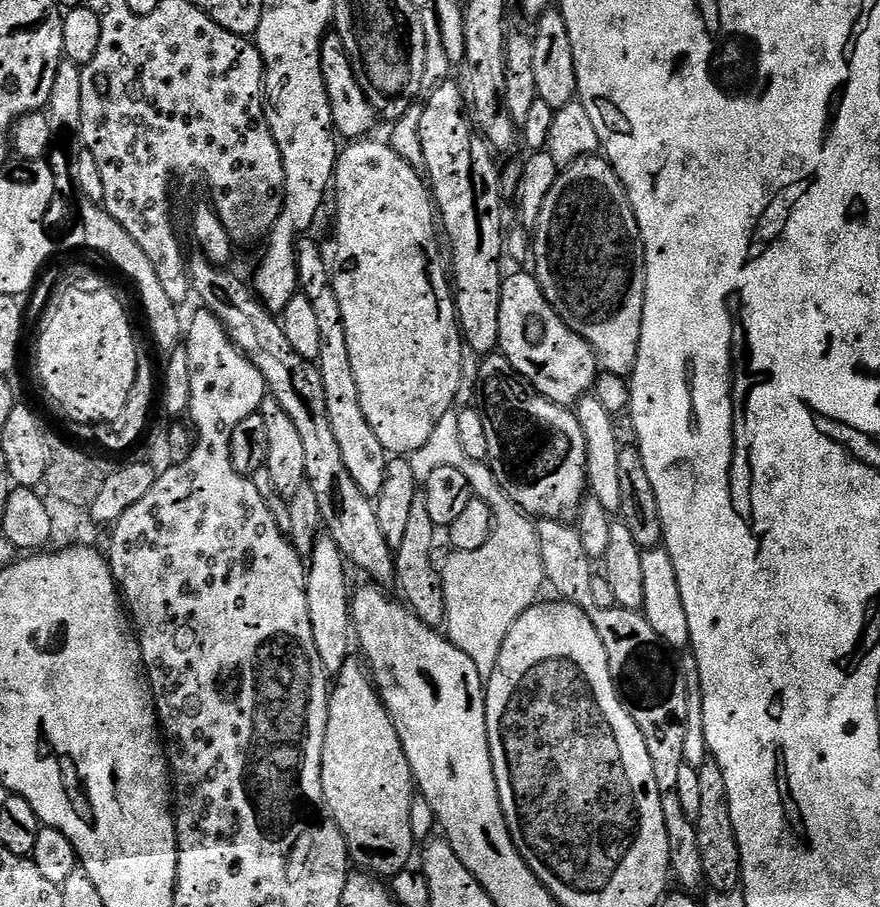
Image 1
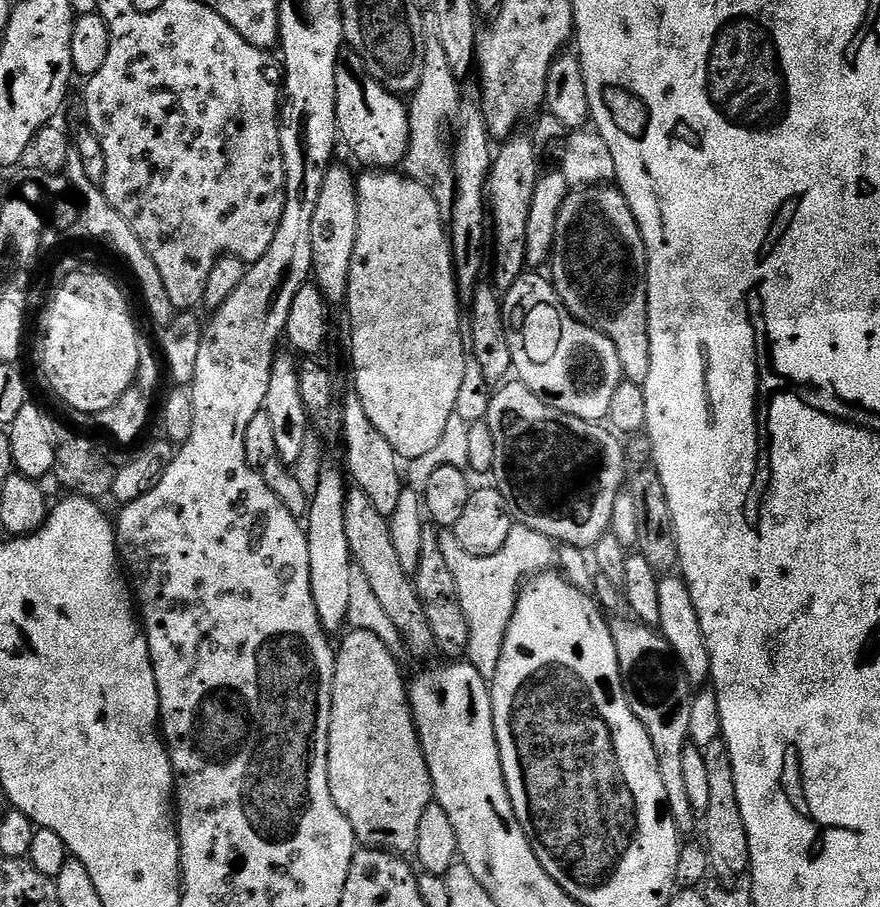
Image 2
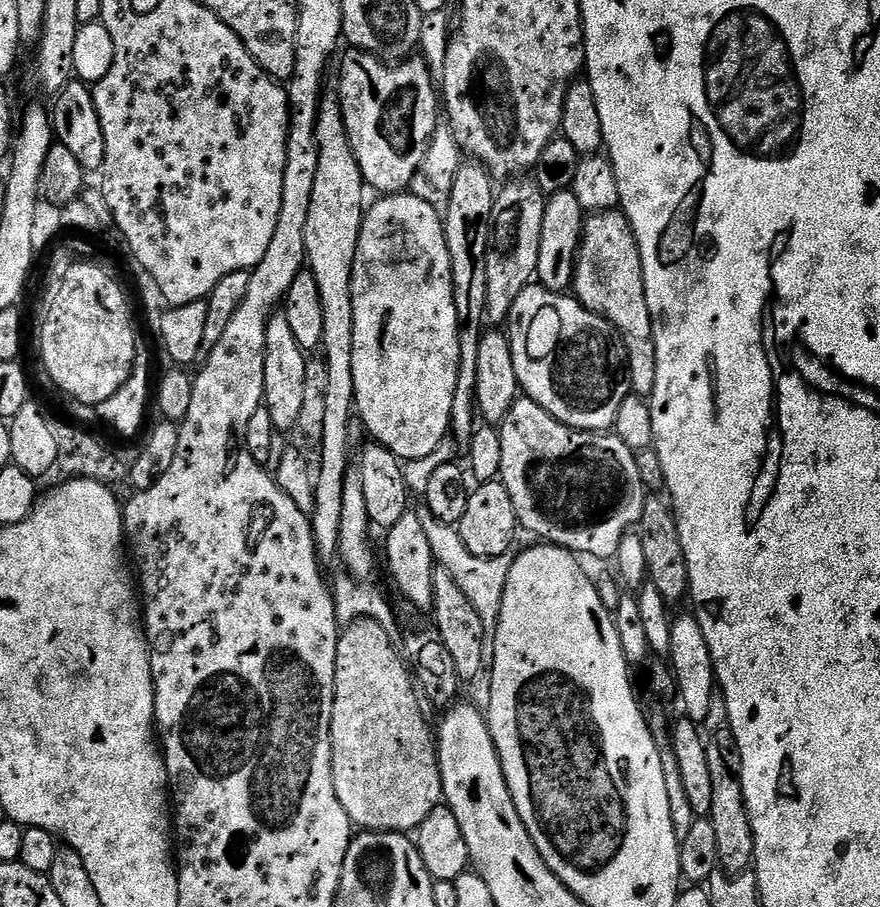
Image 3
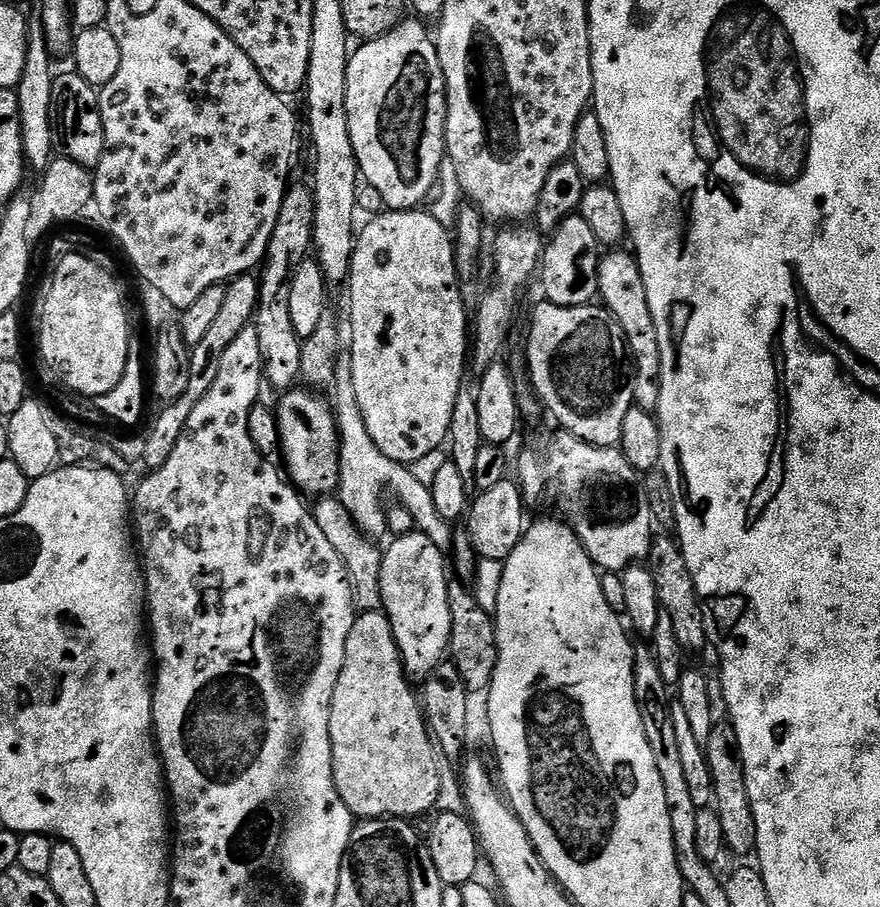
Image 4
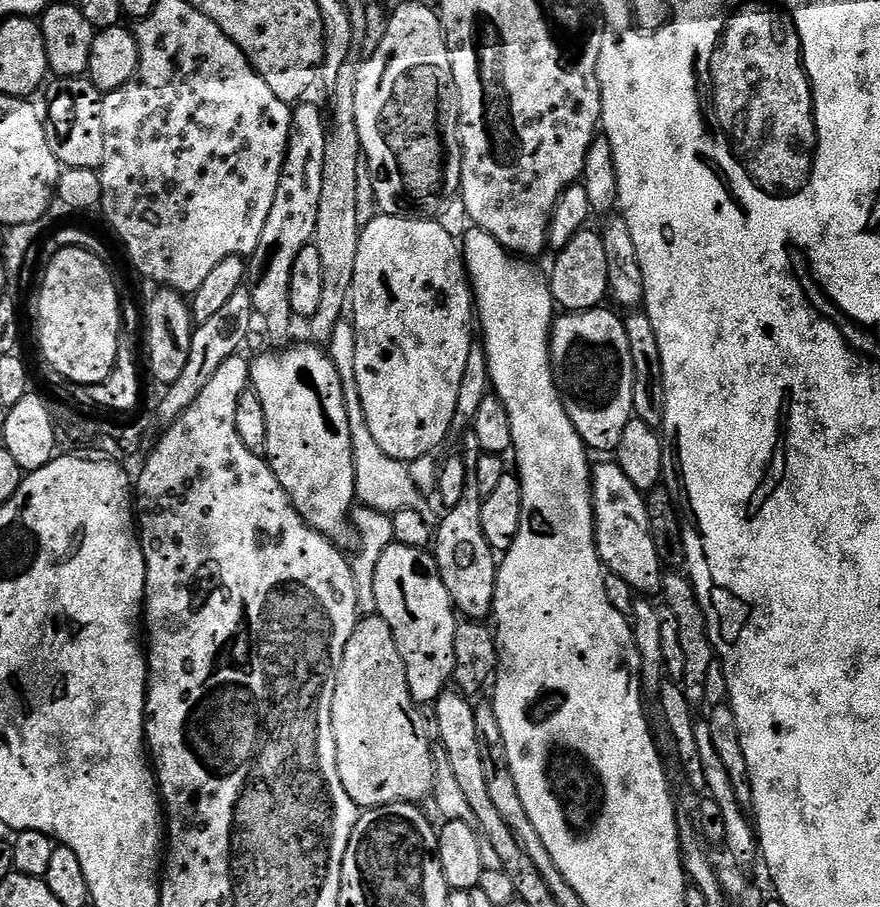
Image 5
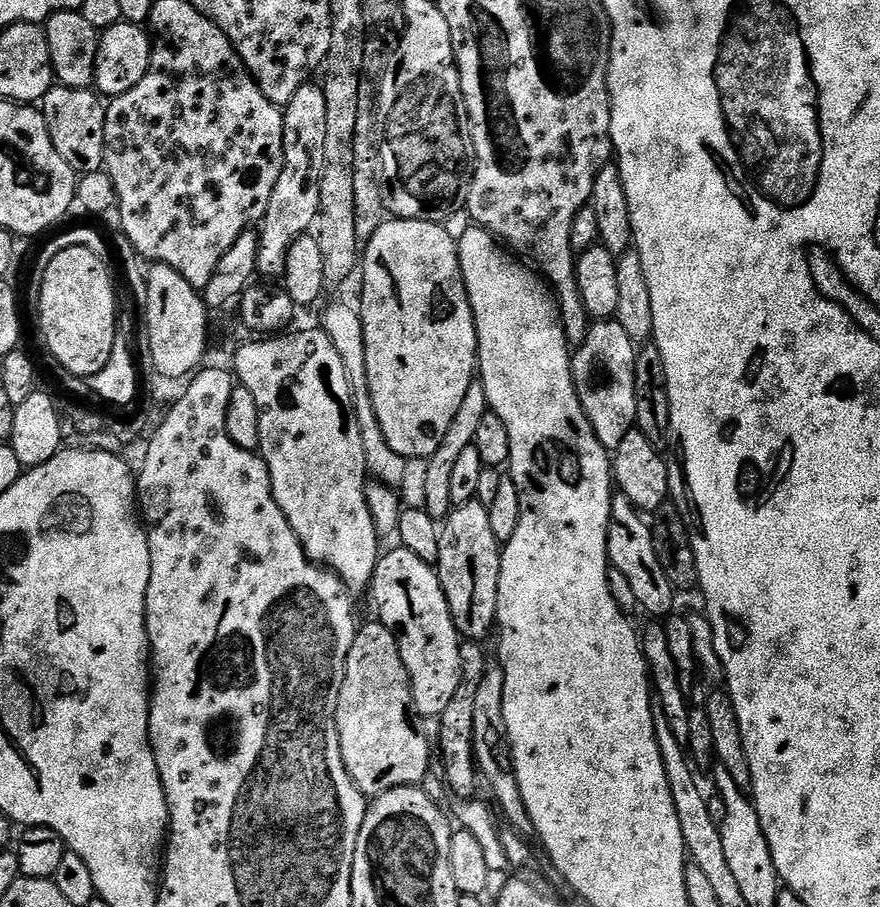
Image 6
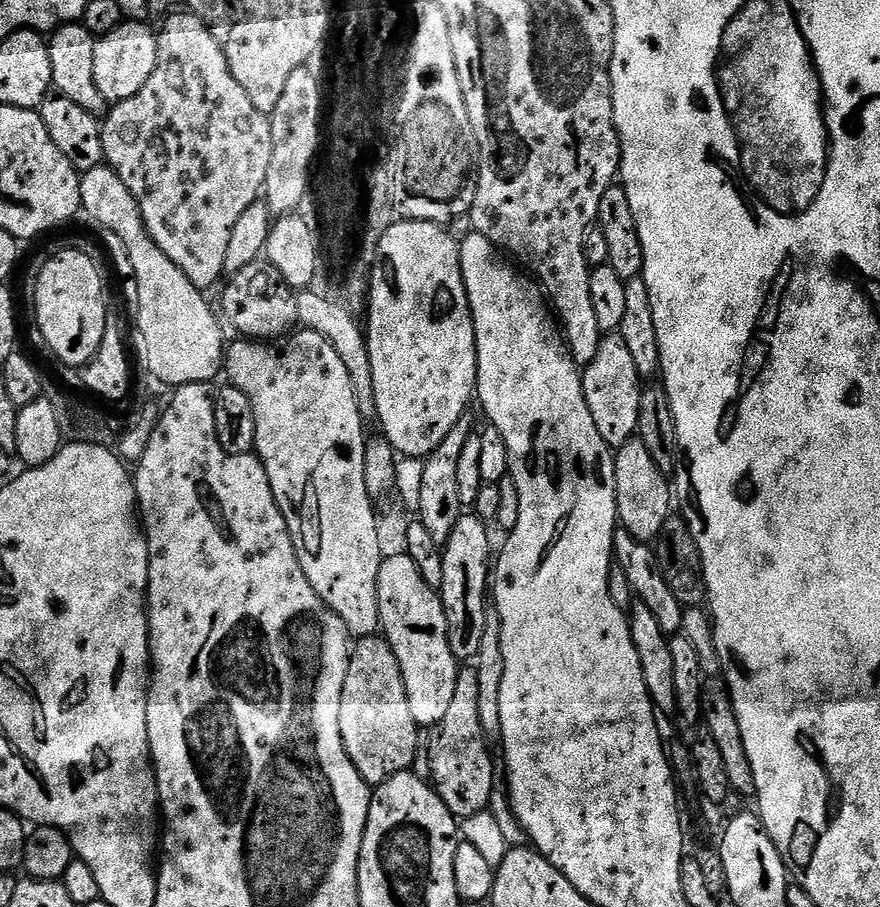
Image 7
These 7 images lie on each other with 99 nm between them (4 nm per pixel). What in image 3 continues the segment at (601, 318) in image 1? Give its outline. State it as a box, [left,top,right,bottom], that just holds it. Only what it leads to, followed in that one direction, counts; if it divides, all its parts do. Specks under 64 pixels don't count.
[572,210,656,397]

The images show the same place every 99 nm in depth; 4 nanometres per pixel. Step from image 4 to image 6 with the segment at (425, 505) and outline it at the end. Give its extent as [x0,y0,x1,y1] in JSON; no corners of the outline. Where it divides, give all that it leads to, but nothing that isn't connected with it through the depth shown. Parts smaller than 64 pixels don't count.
[321,302,427,509]

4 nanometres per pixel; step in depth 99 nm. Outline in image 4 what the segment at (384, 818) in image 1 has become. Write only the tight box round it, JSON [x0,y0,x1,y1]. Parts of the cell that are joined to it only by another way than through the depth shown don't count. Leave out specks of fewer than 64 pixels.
[330,611,441,818]

